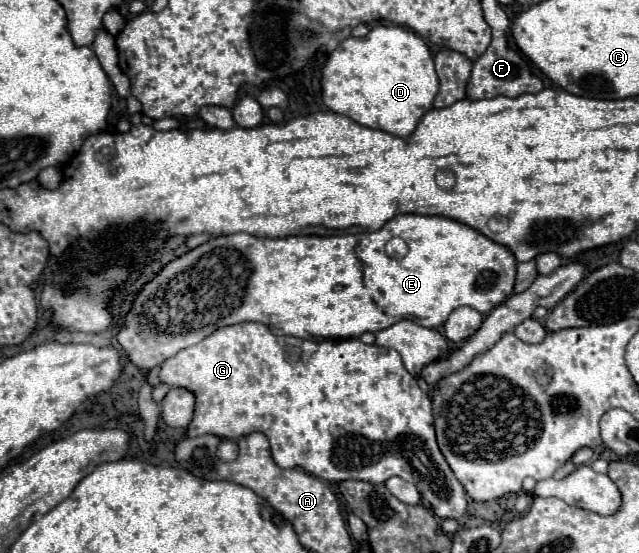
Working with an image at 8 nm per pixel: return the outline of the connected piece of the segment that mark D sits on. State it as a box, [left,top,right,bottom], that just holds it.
[320,25,438,137]

